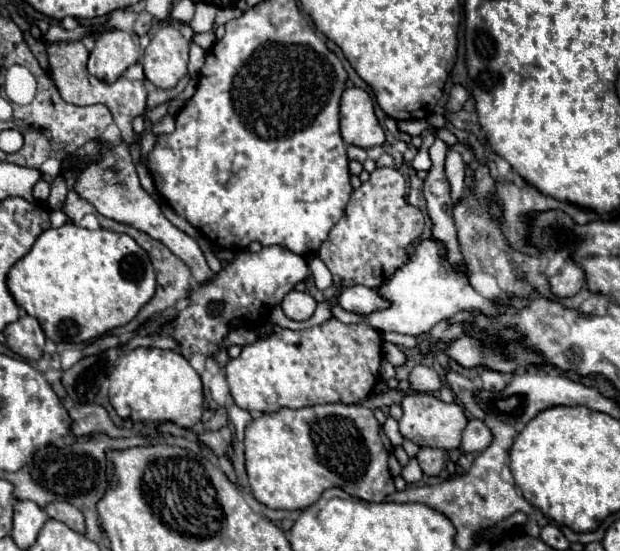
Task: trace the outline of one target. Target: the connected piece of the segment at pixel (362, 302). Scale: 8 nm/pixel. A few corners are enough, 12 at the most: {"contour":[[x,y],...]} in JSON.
{"contour":[[363,285],[343,289],[343,309],[357,315],[391,307],[377,289]]}

